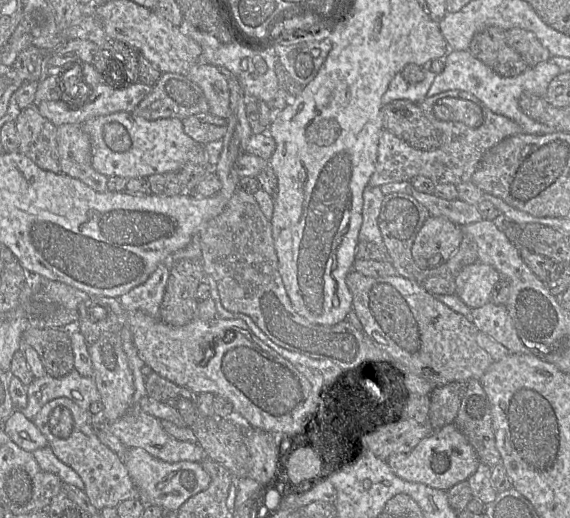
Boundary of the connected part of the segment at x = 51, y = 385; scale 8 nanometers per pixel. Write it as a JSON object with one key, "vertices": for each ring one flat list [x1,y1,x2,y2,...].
{"vertices":[[75,368,60,378,48,374,35,378,27,386,27,397,26,407,20,411,32,422,41,408,55,398,68,398,86,411,89,410,91,403,100,401,94,378,80,375]]}

